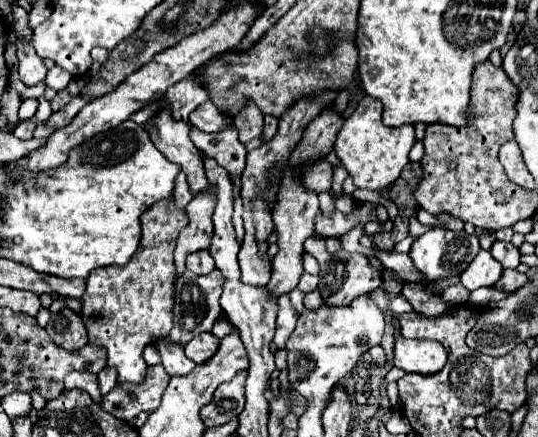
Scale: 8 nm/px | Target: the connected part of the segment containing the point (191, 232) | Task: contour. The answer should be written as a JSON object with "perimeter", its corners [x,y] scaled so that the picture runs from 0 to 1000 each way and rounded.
{"perimeter":[[[392,421],[385,435],[366,439],[359,449],[359,458],[348,467],[344,485],[348,485],[351,513],[336,526],[336,535],[329,545],[329,563],[325,563],[329,632],[344,622],[348,581],[392,563],[400,471],[403,471],[403,453],[400,453],[400,435]]]}

